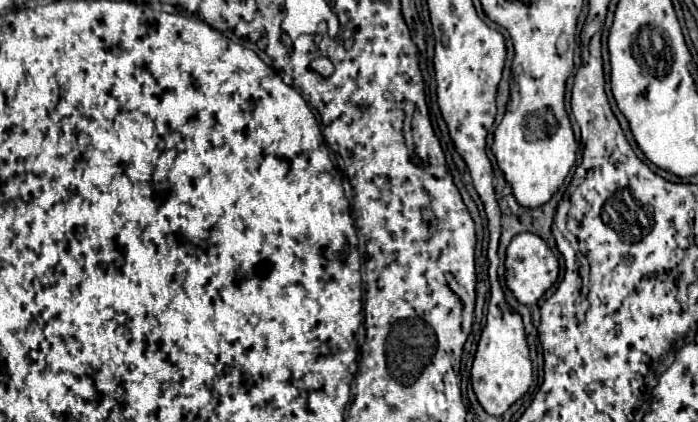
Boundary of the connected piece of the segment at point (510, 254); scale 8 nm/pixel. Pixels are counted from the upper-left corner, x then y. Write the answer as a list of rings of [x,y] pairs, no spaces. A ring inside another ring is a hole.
[[[521,232],[511,240],[511,244],[507,246],[505,282],[521,304],[533,306],[553,286],[557,276],[559,276],[559,260],[539,236],[531,232]]]

